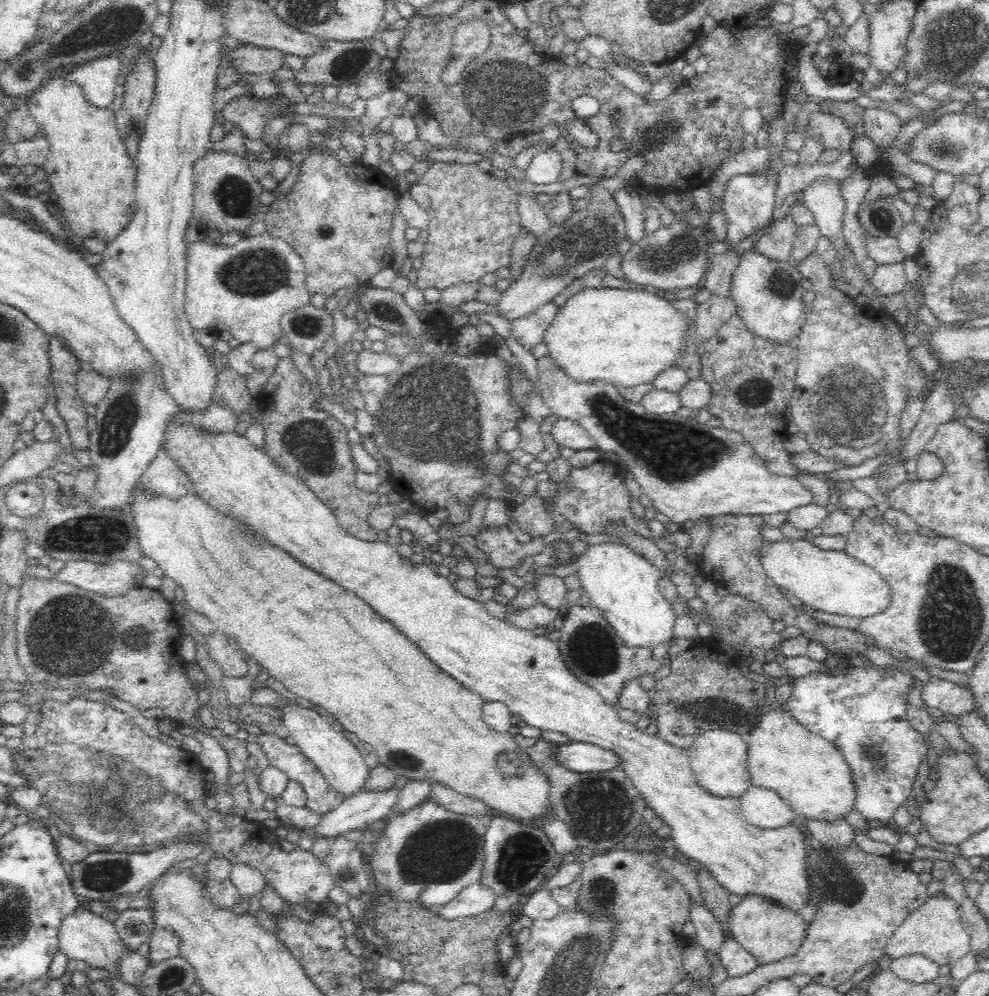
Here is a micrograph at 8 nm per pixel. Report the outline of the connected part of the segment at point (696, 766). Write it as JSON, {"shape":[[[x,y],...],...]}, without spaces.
{"shape":[[[723,729],[702,731],[689,747],[689,764],[699,785],[712,796],[738,798],[751,786],[746,766],[745,742],[736,731]]]}

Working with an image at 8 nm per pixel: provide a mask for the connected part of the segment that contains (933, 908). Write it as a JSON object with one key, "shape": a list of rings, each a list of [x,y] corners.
{"shape":[[[938,893],[905,918],[888,942],[886,953],[892,959],[906,954],[923,954],[938,966],[952,966],[971,951],[970,935],[956,910],[956,903],[945,894]]]}

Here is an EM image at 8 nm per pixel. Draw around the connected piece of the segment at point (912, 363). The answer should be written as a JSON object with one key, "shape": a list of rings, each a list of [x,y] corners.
{"shape":[[[816,250],[806,252],[805,258],[797,264],[797,270],[802,280],[806,279],[811,283],[815,297],[805,314],[804,326],[795,339],[796,374],[793,375],[789,402],[792,413],[790,420],[806,434],[809,450],[824,460],[832,460],[833,464],[844,467],[860,466],[866,460],[892,452],[901,442],[902,427],[899,422],[900,412],[904,408],[902,386],[907,386],[911,394],[919,396],[924,382],[933,382],[919,367],[919,363],[909,356],[908,348],[903,342],[902,332],[910,330],[911,333],[914,324],[908,322],[906,328],[900,327],[889,312],[874,309],[870,304],[863,305],[854,300],[853,294],[838,290],[831,268]]]}

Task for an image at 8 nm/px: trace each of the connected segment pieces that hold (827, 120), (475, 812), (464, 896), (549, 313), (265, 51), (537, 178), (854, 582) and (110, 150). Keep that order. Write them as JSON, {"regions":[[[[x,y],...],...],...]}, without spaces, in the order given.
{"regions":[[[[814,110],[813,121],[809,126],[820,135],[825,148],[842,148],[843,151],[849,150],[852,131],[840,117],[825,113],[823,110],[819,112]]],[[[440,782],[430,783],[429,800],[439,803],[456,814],[474,816],[479,819],[486,820],[492,813],[490,807],[483,800],[466,793],[456,792]]],[[[481,881],[472,882],[463,888],[454,900],[435,910],[444,918],[460,918],[461,915],[480,914],[495,906],[496,893]]],[[[550,301],[543,304],[535,313],[519,318],[511,330],[512,339],[530,352],[543,341],[544,334],[558,311],[559,306],[555,301]]],[[[244,44],[239,49],[229,51],[229,56],[238,70],[264,77],[284,66],[286,53],[277,48],[262,48]]],[[[555,147],[540,151],[525,169],[526,180],[532,184],[550,184],[560,178],[562,155]]],[[[784,539],[766,548],[763,565],[776,586],[786,588],[802,606],[809,605],[814,610],[862,620],[883,613],[892,602],[887,579],[843,550],[822,550],[804,539]]],[[[54,72],[42,80],[40,86],[26,96],[26,102],[28,114],[36,121],[39,132],[42,132],[49,144],[44,170],[47,182],[58,196],[56,200],[60,204],[68,233],[78,244],[87,237],[97,238],[107,244],[113,242],[132,219],[137,175],[134,160],[126,154],[124,143],[118,134],[115,113],[108,107],[94,106],[88,102],[83,87],[62,72]]]]}

